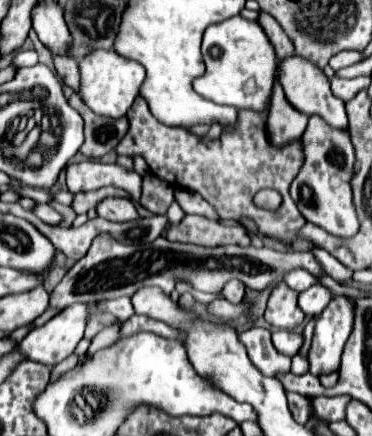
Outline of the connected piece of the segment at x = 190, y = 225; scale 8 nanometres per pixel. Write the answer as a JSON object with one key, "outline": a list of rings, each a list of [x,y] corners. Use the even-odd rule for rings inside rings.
{"outline":[[[184,216],[180,224],[172,226],[166,232],[170,242],[192,242],[202,246],[220,246],[220,244],[238,244],[250,246],[252,240],[242,226],[222,226],[216,220],[206,216]]]}

